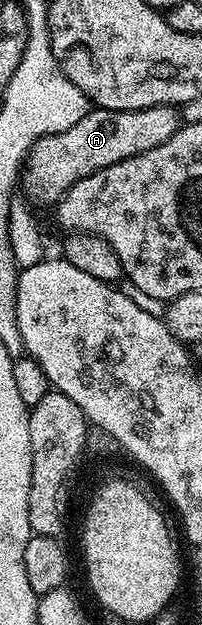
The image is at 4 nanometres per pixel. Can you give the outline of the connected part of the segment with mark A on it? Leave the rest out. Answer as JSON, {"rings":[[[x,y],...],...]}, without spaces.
{"rings":[[[160,105],[159,107],[147,107],[146,109],[136,109],[135,111],[115,111],[114,109],[99,109],[96,107],[90,108],[87,115],[83,115],[83,119],[79,119],[79,123],[75,123],[75,127],[67,127],[67,131],[59,131],[58,133],[49,133],[46,137],[38,139],[27,154],[27,164],[23,169],[23,185],[25,181],[24,196],[30,202],[38,201],[41,205],[49,205],[49,207],[56,206],[57,202],[61,200],[61,196],[74,185],[79,179],[83,179],[87,175],[95,175],[95,171],[103,171],[103,167],[111,167],[115,163],[123,163],[123,159],[131,159],[135,155],[143,155],[147,151],[151,151],[155,147],[159,147],[163,143],[167,143],[167,139],[171,139],[171,135],[175,135],[175,131],[180,129],[183,122],[180,112],[174,106]]]}

